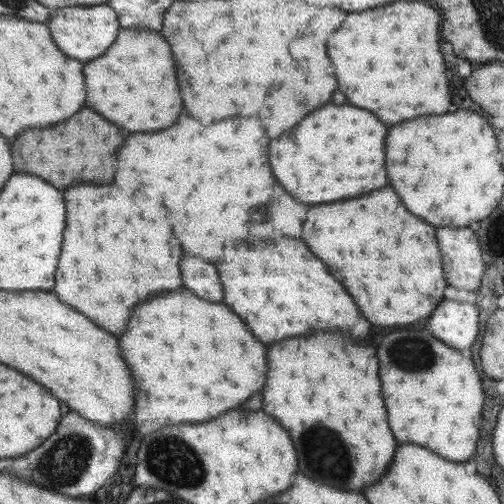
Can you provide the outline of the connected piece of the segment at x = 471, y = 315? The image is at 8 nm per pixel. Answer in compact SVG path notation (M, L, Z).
M441 300L433 314L427 318L431 334L453 350L469 348L479 334L477 310L471 304Z

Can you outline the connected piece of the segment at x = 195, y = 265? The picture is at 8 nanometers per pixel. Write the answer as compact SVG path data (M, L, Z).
M185 256L179 262L183 286L195 297L209 303L222 303L223 292L215 268L197 256Z

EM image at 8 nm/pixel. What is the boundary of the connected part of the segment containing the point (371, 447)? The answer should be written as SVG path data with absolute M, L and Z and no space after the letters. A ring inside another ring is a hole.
M329 332L303 334L269 346L267 364L269 372L261 410L287 430L297 454L299 472L313 482L337 490L363 492L361 486L375 484L395 452L395 440L387 426L379 392L375 348L353 344Z

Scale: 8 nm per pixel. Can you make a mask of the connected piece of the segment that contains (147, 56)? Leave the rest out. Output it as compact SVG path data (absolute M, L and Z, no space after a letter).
M142 26L135 28L120 28L111 44L101 54L101 58L93 59L83 63L83 76L85 76L85 90L87 98L85 104L94 112L101 114L105 120L109 120L116 126L125 128L128 132L153 132L153 130L163 130L169 128L181 108L181 98L179 98L179 88L177 88L177 78L175 78L175 66L173 66L173 56L169 52L167 42Z

